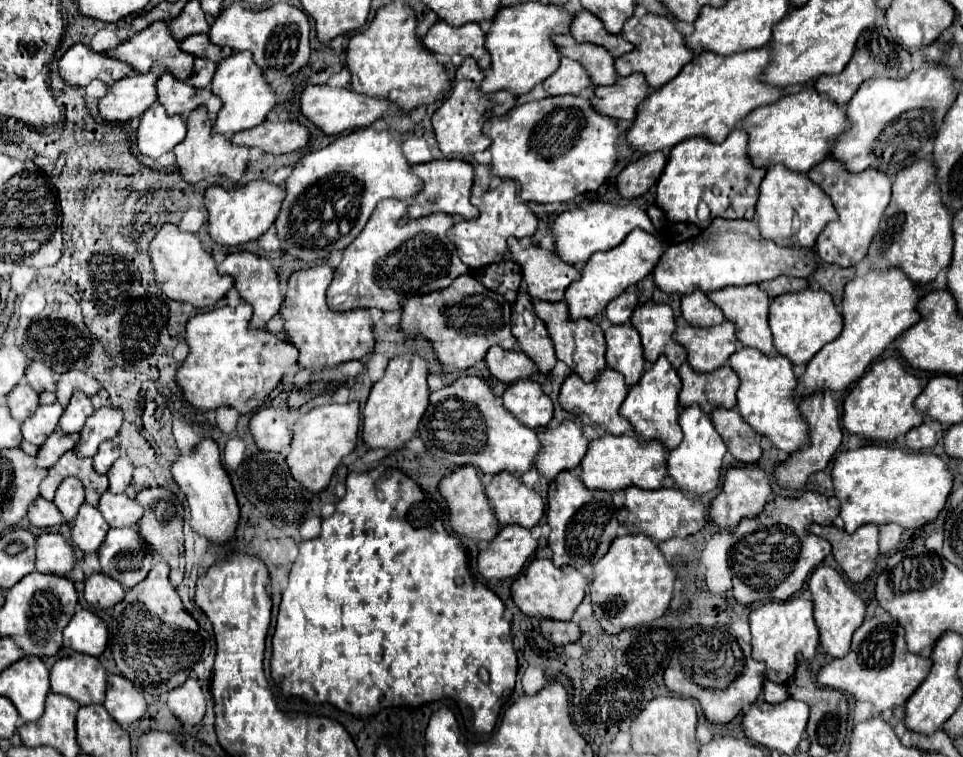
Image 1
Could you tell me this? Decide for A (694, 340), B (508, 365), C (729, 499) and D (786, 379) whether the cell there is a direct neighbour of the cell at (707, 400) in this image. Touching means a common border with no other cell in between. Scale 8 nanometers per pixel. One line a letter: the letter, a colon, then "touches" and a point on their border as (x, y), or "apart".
A: touches (703, 372)
B: apart
C: apart
D: touches (739, 382)

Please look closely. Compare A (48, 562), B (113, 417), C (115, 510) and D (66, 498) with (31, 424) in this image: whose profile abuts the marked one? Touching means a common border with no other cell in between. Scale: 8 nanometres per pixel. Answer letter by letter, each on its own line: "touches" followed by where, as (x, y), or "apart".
A: apart
B: apart
C: apart
D: apart

